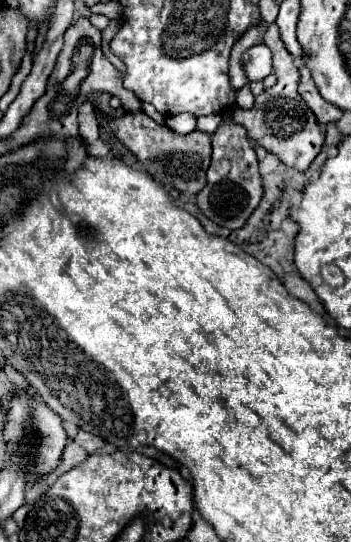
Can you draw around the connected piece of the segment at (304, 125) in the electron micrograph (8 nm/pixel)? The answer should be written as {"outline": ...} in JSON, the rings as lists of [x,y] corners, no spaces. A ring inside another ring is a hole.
{"outline":[[[270,24],[266,34],[264,34],[264,44],[272,50],[274,54],[274,74],[278,82],[264,90],[260,96],[256,96],[254,106],[250,110],[236,108],[232,112],[232,120],[242,124],[248,130],[248,138],[260,146],[264,146],[270,154],[278,156],[280,162],[284,162],[290,168],[296,170],[306,170],[310,162],[318,156],[322,144],[324,144],[324,130],[318,126],[314,112],[308,108],[308,104],[302,100],[298,94],[298,66],[294,64],[292,54],[284,50],[284,44],[280,42],[280,32],[276,24]]]}

